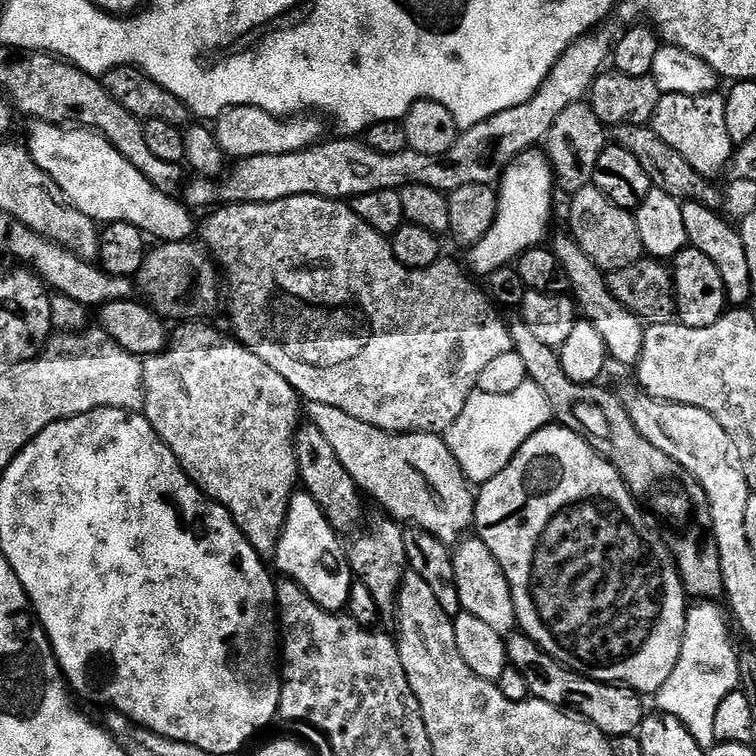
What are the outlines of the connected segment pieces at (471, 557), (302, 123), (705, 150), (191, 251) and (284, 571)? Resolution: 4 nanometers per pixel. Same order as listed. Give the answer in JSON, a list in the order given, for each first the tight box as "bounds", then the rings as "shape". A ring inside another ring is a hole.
[{"bounds":[453,536,517,638],"shape":[[[470,536],[457,550],[453,551],[453,581],[458,602],[463,611],[489,624],[500,636],[506,638],[517,629],[513,594],[506,582],[505,574],[497,560],[490,554],[489,547],[479,537]]]},{"bounds":[213,108,325,160],"shape":[[[229,108],[213,123],[215,140],[227,157],[234,160],[255,157],[256,155],[282,155],[303,153],[325,135],[325,121],[316,114],[297,114],[291,118],[272,116],[261,108]],[[324,132],[324,133],[323,133]],[[233,157],[233,158],[232,158]]]},{"bounds":[650,92,734,177],"shape":[[[707,92],[705,96],[690,94],[661,95],[658,106],[652,114],[650,127],[666,146],[678,150],[690,166],[703,176],[713,177],[714,173],[729,167],[734,151],[734,141],[726,130],[725,97],[716,92]]]},{"bounds":[134,239,222,322],"shape":[[[187,239],[149,247],[141,268],[134,275],[134,282],[140,287],[139,295],[157,316],[169,321],[196,322],[214,315],[216,307],[222,304],[222,273],[208,249],[192,243]]]},{"bounds":[275,492,354,613],"shape":[[[293,492],[288,502],[288,513],[284,519],[284,529],[276,547],[275,571],[281,577],[292,580],[318,606],[327,612],[343,613],[348,606],[348,594],[354,577],[348,564],[345,545],[340,545],[336,537],[337,529],[324,517],[324,511],[314,502],[308,492]]]}]

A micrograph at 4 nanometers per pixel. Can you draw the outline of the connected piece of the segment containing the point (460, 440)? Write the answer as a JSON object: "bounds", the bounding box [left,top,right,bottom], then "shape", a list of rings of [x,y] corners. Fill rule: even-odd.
{"bounds":[443,380,553,486],"shape":[[[527,380],[514,394],[486,394],[475,391],[466,398],[462,414],[443,433],[450,454],[455,460],[455,467],[463,472],[465,481],[479,486],[490,482],[502,470],[506,470],[514,454],[538,430],[553,423],[552,407],[546,402],[546,394],[538,390],[533,380]]]}

